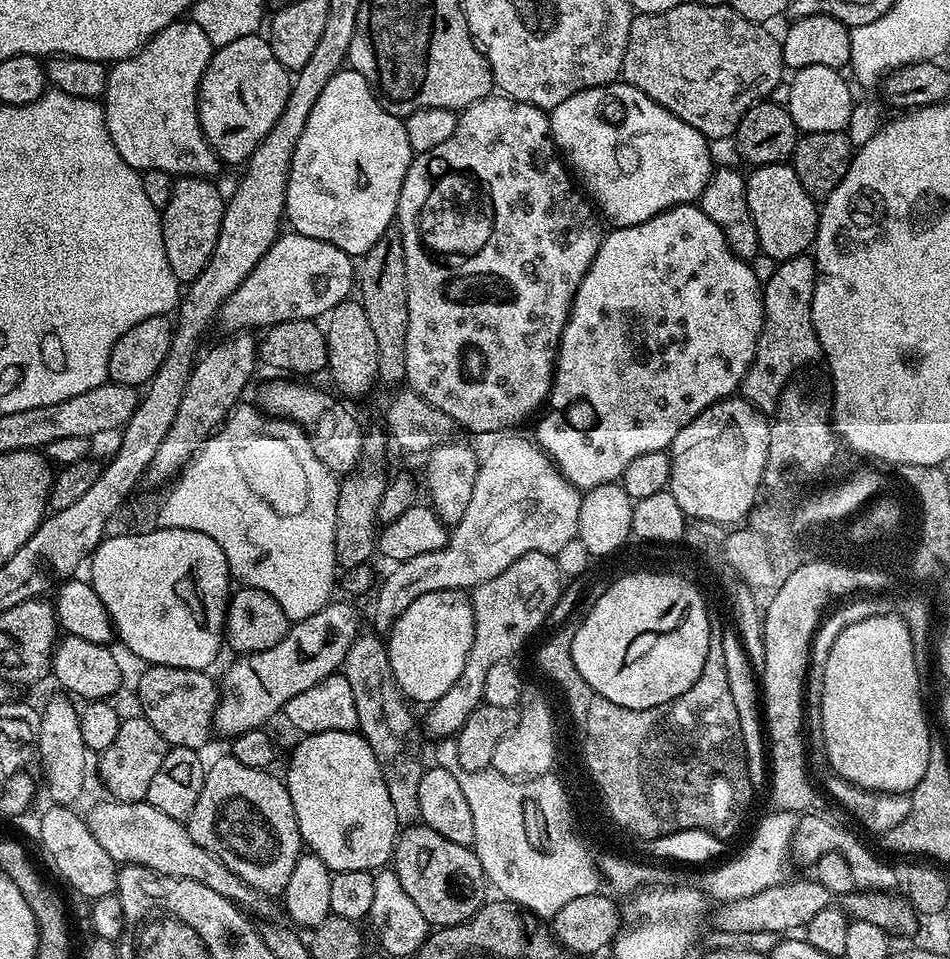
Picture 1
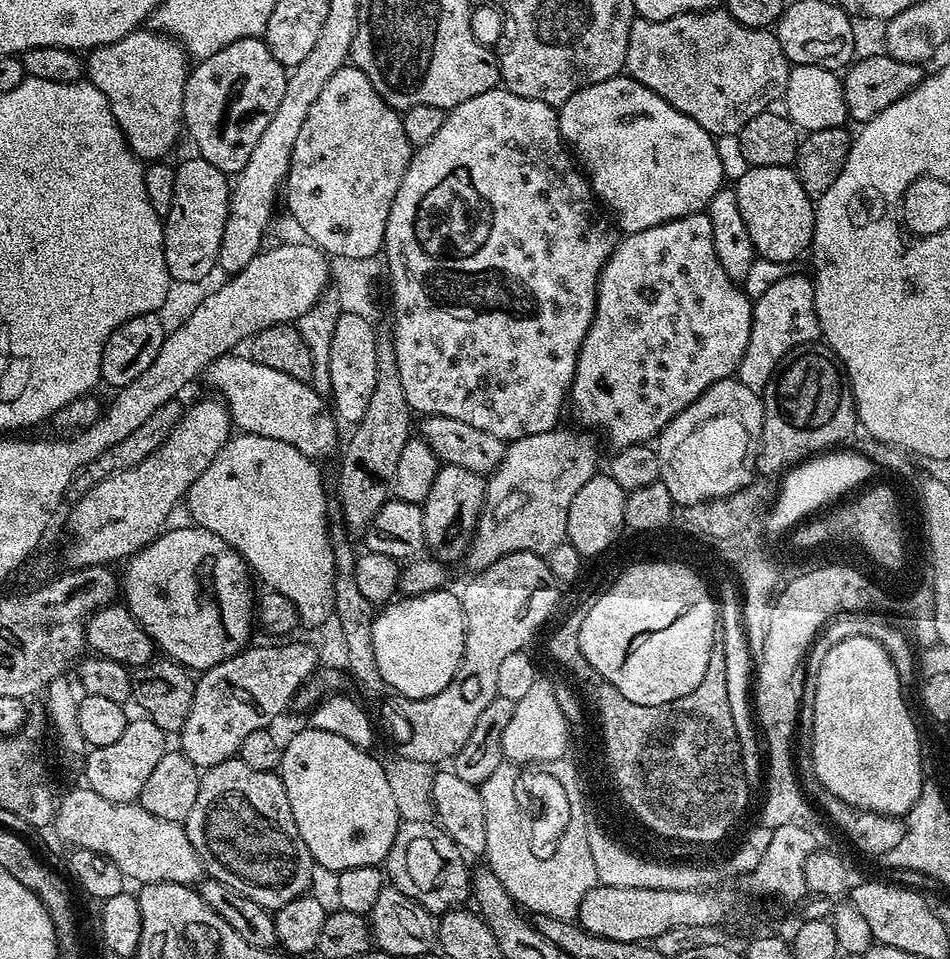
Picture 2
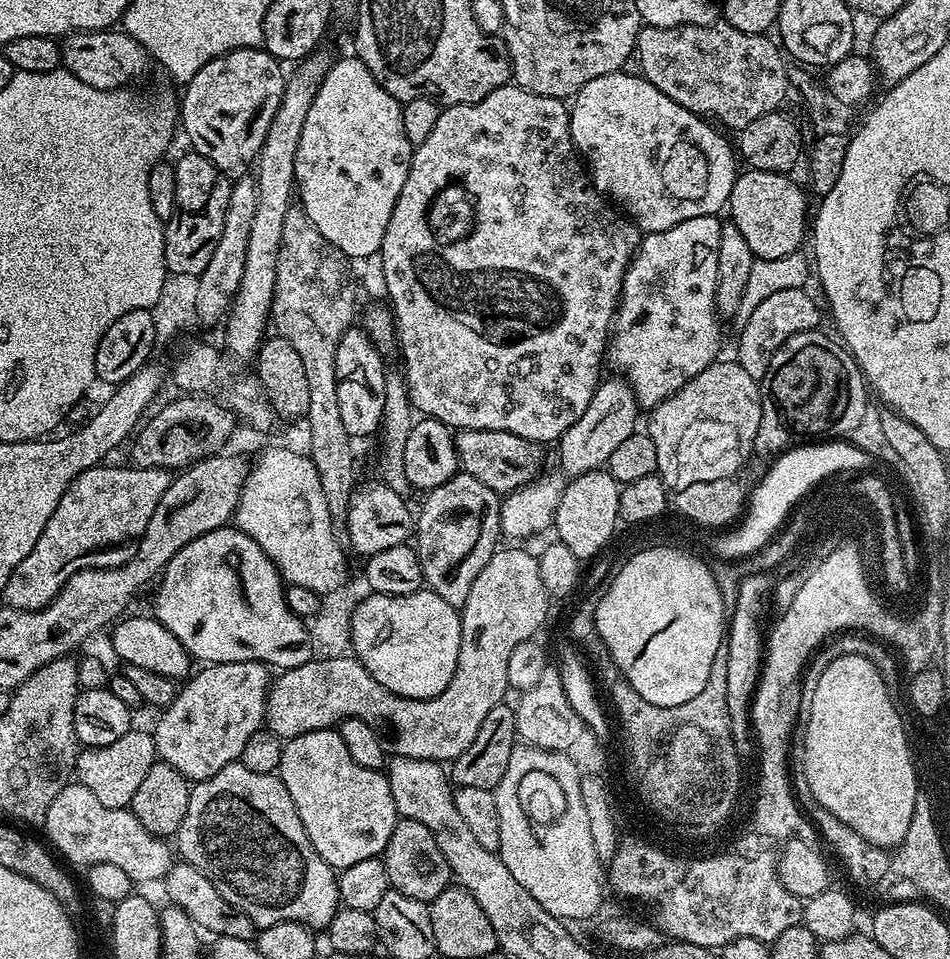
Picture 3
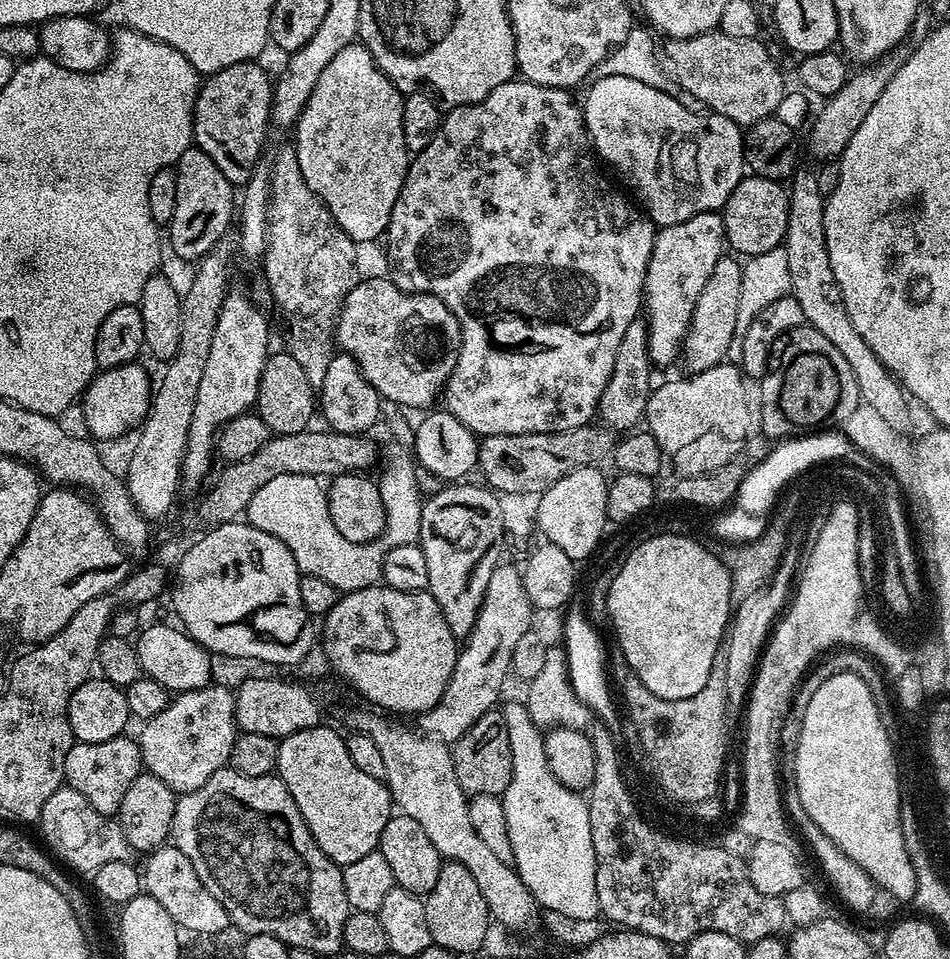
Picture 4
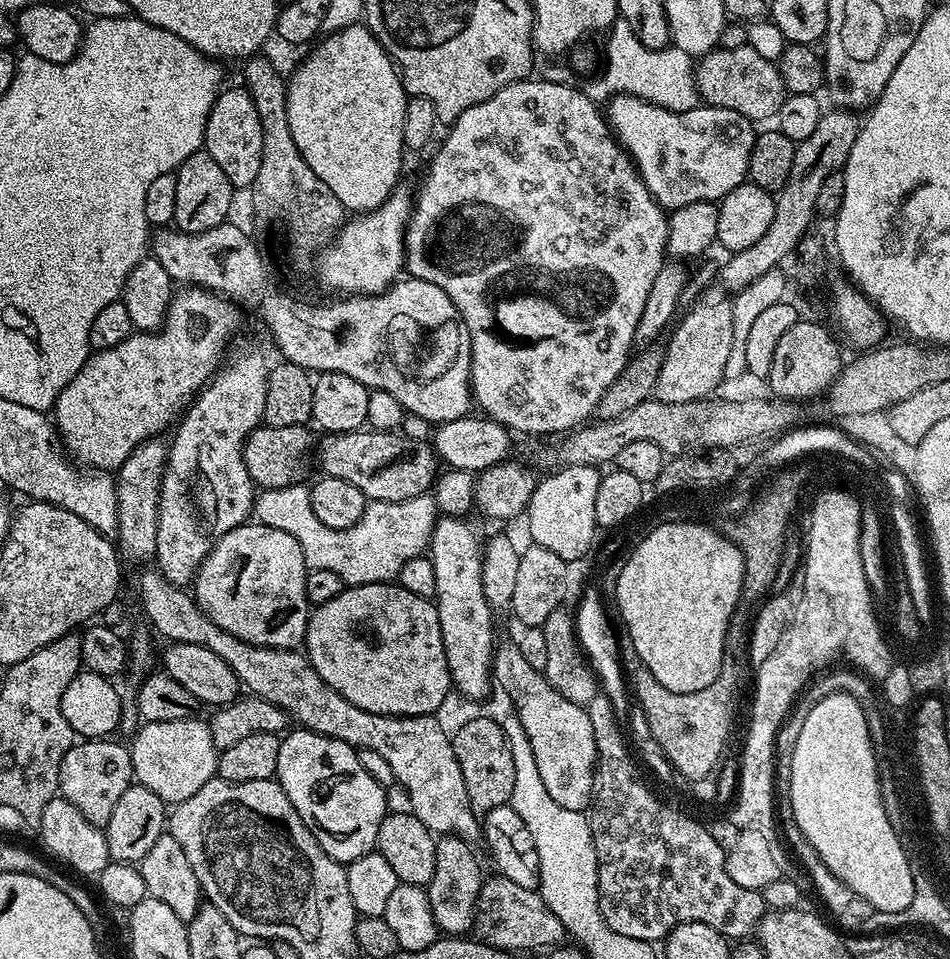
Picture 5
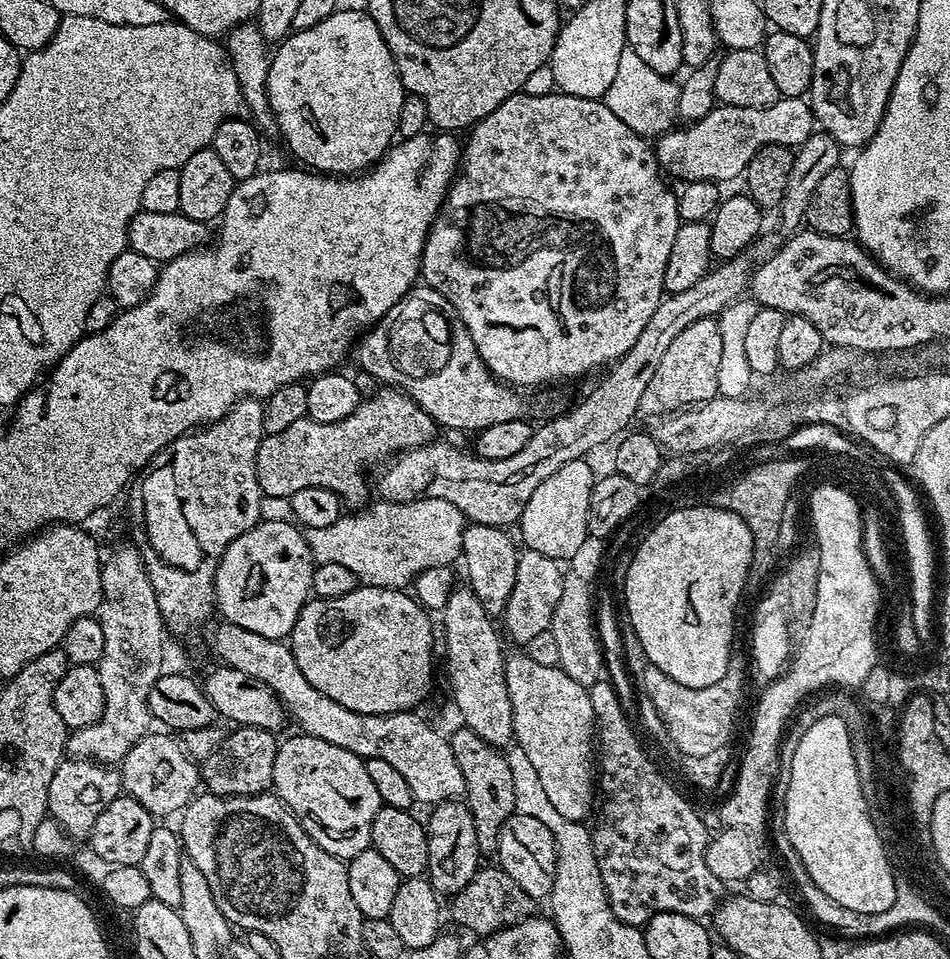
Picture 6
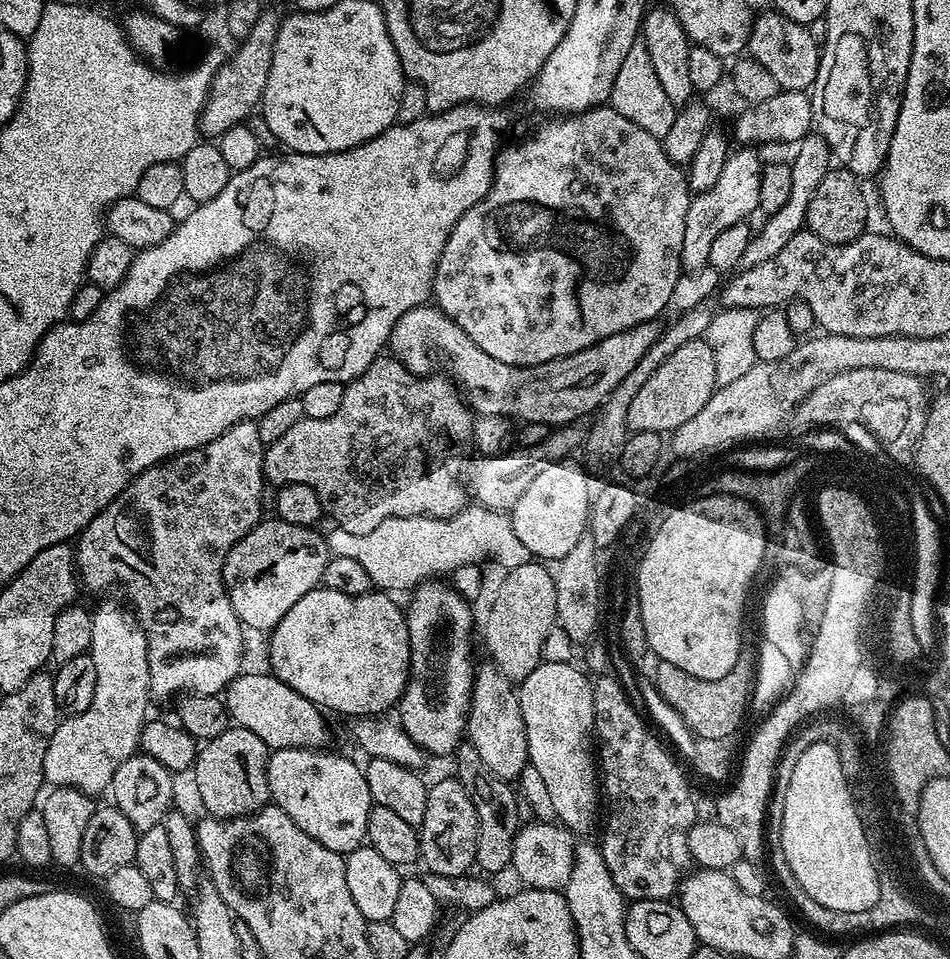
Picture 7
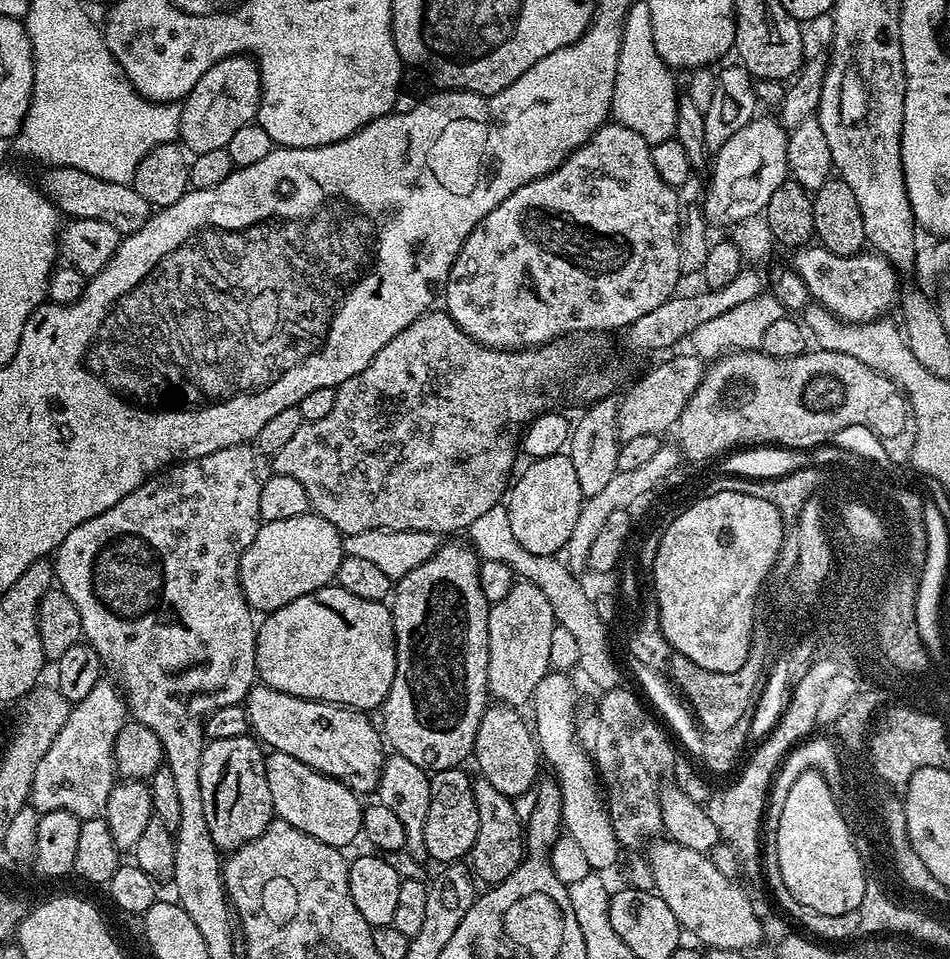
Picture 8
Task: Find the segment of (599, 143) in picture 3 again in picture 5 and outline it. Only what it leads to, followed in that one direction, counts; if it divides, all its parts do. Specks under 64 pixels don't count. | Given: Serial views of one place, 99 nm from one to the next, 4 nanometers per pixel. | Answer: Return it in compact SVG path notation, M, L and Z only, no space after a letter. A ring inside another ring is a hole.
M614 95L607 104L606 119L613 136L624 147L624 151L636 165L646 190L650 190L661 208L675 210L703 200L719 202L747 177L750 154L758 132L757 129L752 129L755 128L753 121L747 120L742 114L711 106L699 106L684 113L674 113L649 100L628 95Z

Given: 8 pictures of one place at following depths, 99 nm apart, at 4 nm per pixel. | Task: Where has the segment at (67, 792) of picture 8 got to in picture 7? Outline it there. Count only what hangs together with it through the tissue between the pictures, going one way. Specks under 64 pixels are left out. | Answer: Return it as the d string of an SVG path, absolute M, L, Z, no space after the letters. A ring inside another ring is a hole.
M104 600L91 609L90 655L94 674L98 674L94 698L82 714L64 716L57 723L44 759L44 779L49 785L75 788L93 798L99 797L99 792L107 793L112 786L114 770L118 770L126 758L137 755L140 732L150 716L150 662L146 634L140 629L135 615L117 600Z

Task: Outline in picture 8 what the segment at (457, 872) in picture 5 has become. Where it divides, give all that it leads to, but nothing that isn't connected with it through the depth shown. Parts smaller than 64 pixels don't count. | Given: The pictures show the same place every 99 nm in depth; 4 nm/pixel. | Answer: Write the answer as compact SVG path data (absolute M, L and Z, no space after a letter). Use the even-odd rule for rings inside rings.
M463 767L447 768L433 772L430 776L430 811L426 813L426 830L424 831L424 850L429 857L437 860L437 865L455 864L463 861L478 838L478 806L474 806L473 777L464 773Z

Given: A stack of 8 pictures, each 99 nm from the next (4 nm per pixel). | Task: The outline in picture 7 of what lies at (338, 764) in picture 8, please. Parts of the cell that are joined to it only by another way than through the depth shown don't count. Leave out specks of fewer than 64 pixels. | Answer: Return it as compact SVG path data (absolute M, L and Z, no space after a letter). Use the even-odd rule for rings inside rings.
M248 672L236 677L228 685L223 693L222 699L228 708L231 723L237 728L251 730L253 734L258 734L262 742L268 745L269 749L278 748L318 748L323 749L328 740L328 724L324 721L325 713L317 704L302 698L302 694L294 691L286 682L282 682L277 676L264 672Z

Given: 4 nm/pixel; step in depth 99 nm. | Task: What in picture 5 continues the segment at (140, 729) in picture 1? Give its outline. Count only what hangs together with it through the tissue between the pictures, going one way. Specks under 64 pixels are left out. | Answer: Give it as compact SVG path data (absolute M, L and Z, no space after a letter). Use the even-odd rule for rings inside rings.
M84 738L73 743L72 749L62 758L59 795L69 800L95 828L110 822L110 813L118 798L122 798L129 784L133 783L132 754L116 738Z

